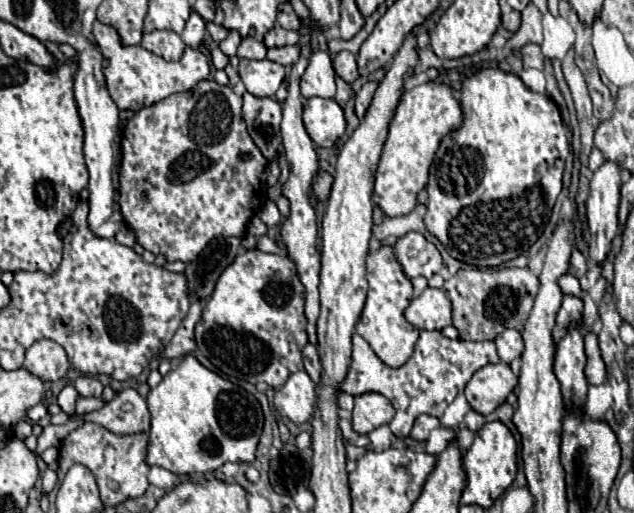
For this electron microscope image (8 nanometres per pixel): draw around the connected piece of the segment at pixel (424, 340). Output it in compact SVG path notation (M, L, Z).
M421 330L411 358L401 368L391 368L383 364L379 356L375 356L371 346L359 334L353 334L351 364L345 380L339 384L339 390L353 396L363 392L379 392L389 398L397 410L395 420L389 422L389 428L397 438L405 438L409 436L411 426L419 414L441 418L449 402L453 402L455 396L463 392L471 376L479 368L487 366L487 362L499 362L495 342L467 342L461 338L451 340L441 332Z

